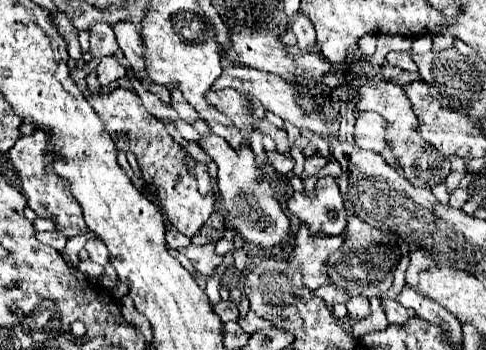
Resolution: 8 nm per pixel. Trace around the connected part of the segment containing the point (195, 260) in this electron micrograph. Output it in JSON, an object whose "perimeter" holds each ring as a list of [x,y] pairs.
{"perimeter":[[[209,243],[209,245],[201,245],[201,247],[195,247],[195,245],[189,245],[189,247],[185,247],[185,249],[181,249],[181,253],[193,263],[193,267],[201,273],[201,275],[211,275],[213,273],[213,269],[215,267],[219,267],[221,265],[221,261],[223,261],[223,257],[217,257],[215,253],[213,253],[213,243]]]}

